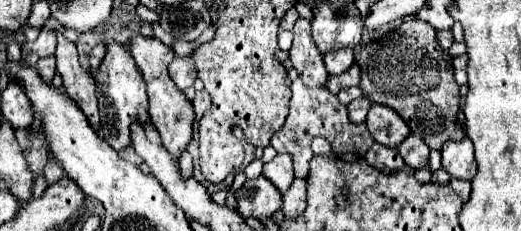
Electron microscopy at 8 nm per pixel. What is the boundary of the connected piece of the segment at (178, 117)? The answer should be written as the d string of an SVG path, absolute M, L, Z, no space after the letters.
M142 33L132 35L130 41L124 45L124 49L134 57L136 67L140 69L140 73L144 77L148 99L150 99L150 109L148 109L150 121L156 127L156 131L160 133L162 145L178 159L180 153L186 149L188 141L192 139L194 111L192 111L192 103L184 97L184 93L168 77L168 65L174 59L174 51L170 47L166 47L160 39L144 37Z

